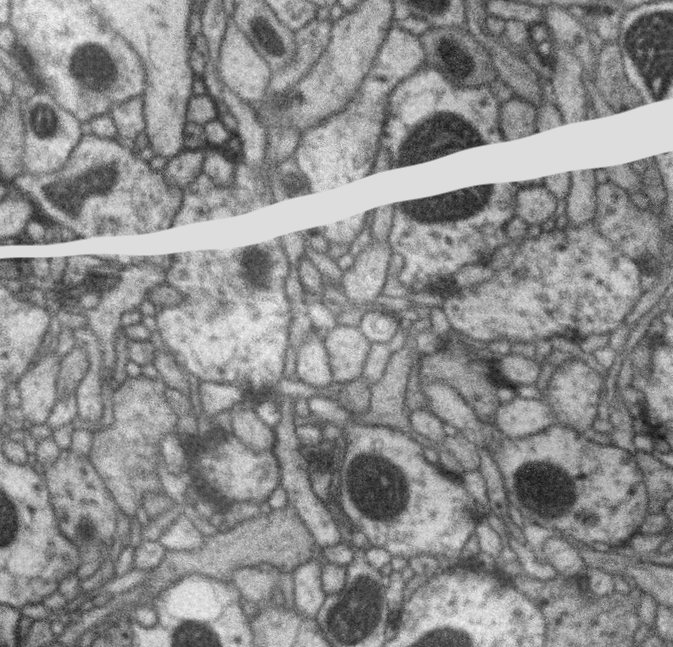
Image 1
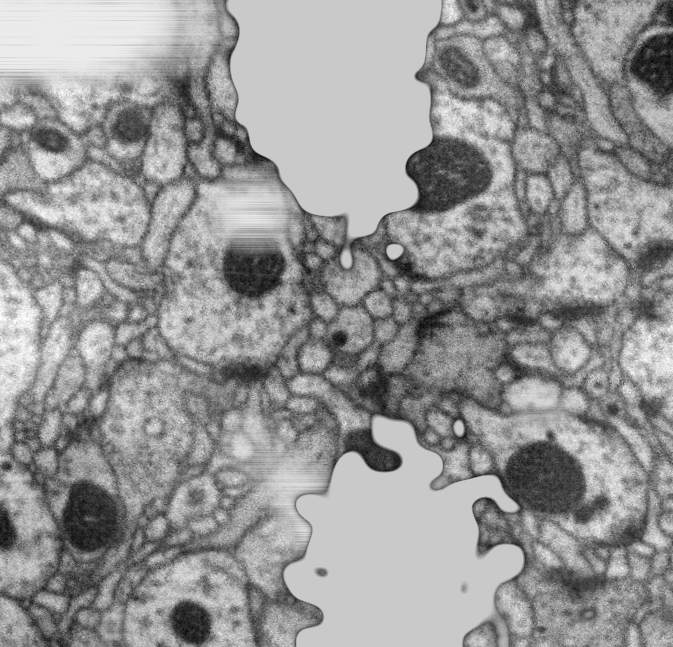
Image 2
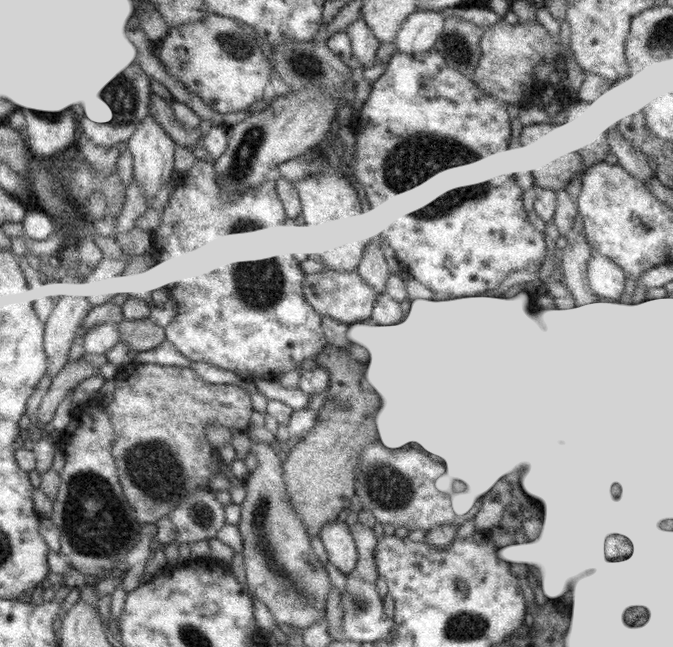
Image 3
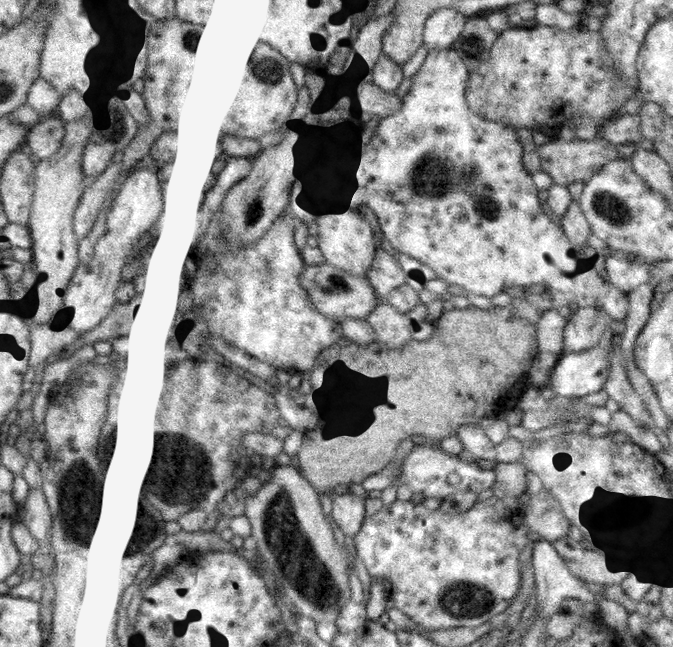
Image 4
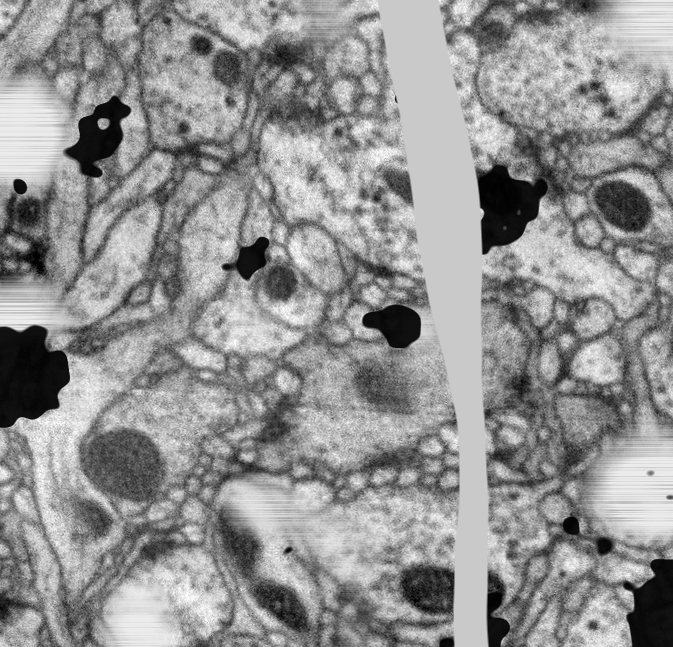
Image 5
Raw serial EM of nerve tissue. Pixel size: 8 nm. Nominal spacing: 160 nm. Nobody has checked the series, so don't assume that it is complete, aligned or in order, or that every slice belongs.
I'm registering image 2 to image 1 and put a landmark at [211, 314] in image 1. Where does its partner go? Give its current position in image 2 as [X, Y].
[209, 299]

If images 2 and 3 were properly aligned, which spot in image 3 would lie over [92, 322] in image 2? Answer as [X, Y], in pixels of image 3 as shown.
[93, 325]

